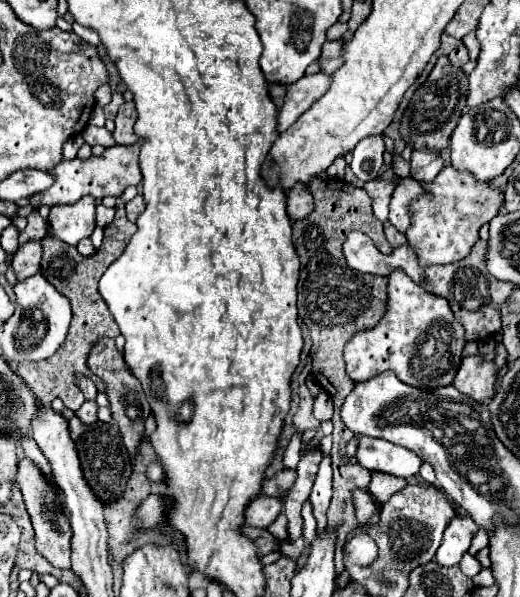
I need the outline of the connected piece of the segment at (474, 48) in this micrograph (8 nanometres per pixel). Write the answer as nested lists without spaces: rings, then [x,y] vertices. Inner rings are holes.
[[[468,34],[464,40],[464,46],[468,48],[468,52],[470,52],[470,60],[478,60],[478,54],[480,54],[480,42],[476,40],[476,36],[474,34]]]

